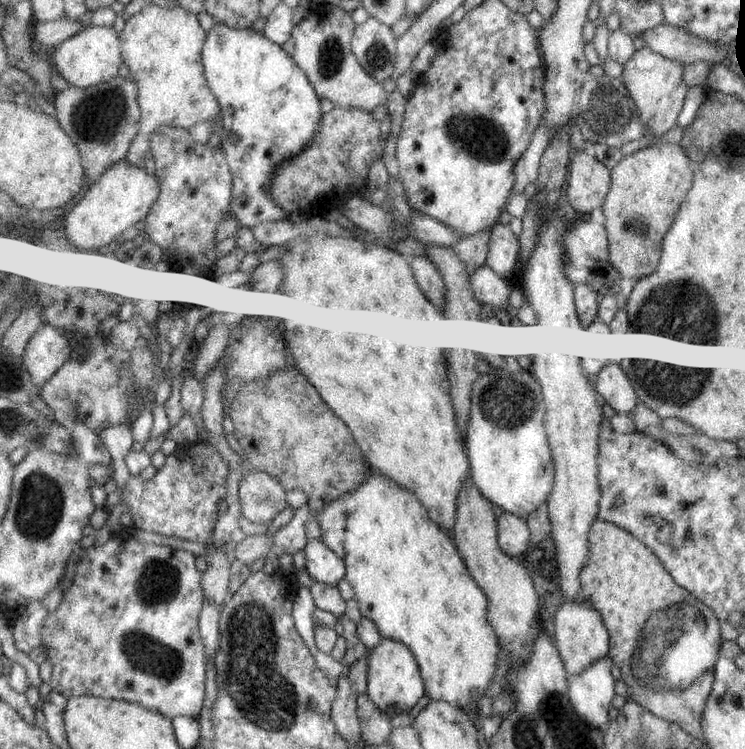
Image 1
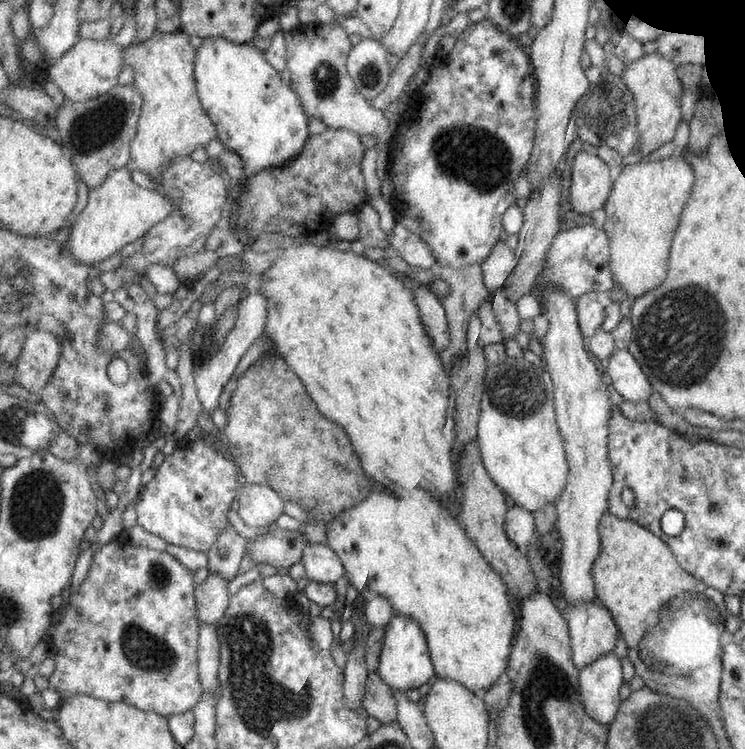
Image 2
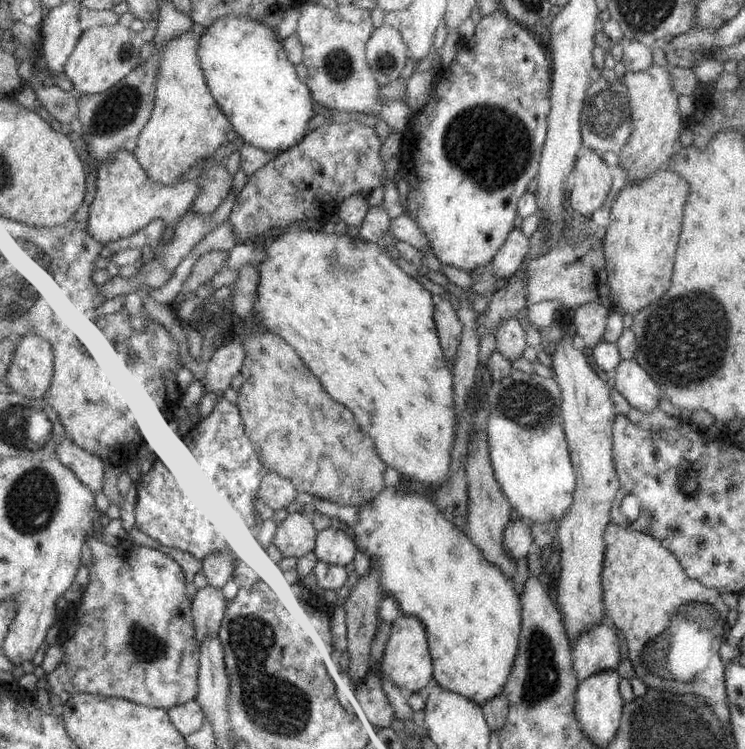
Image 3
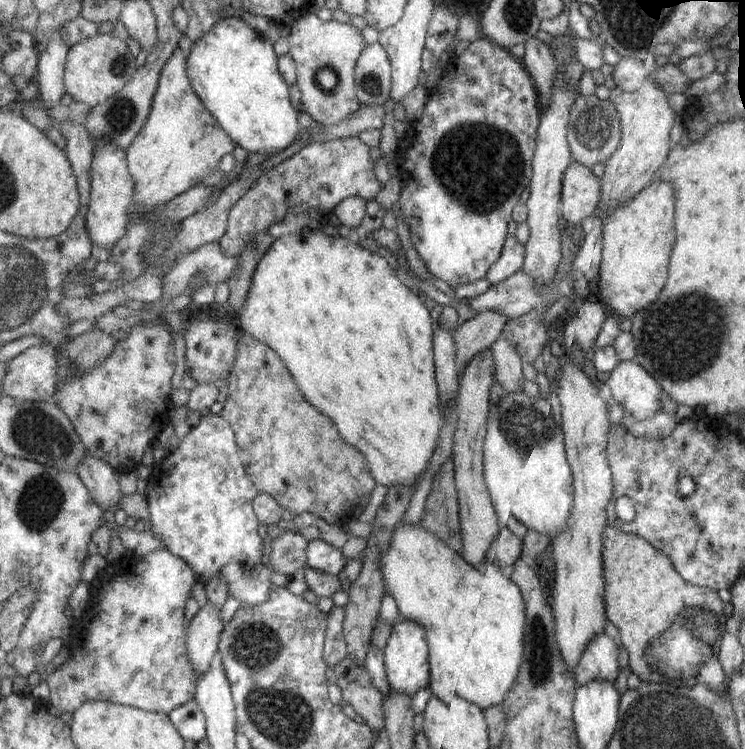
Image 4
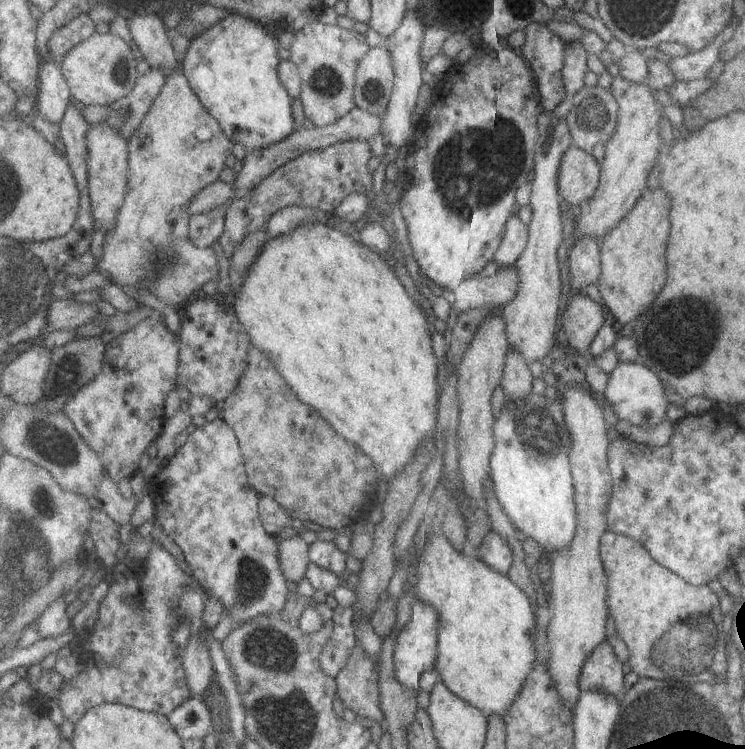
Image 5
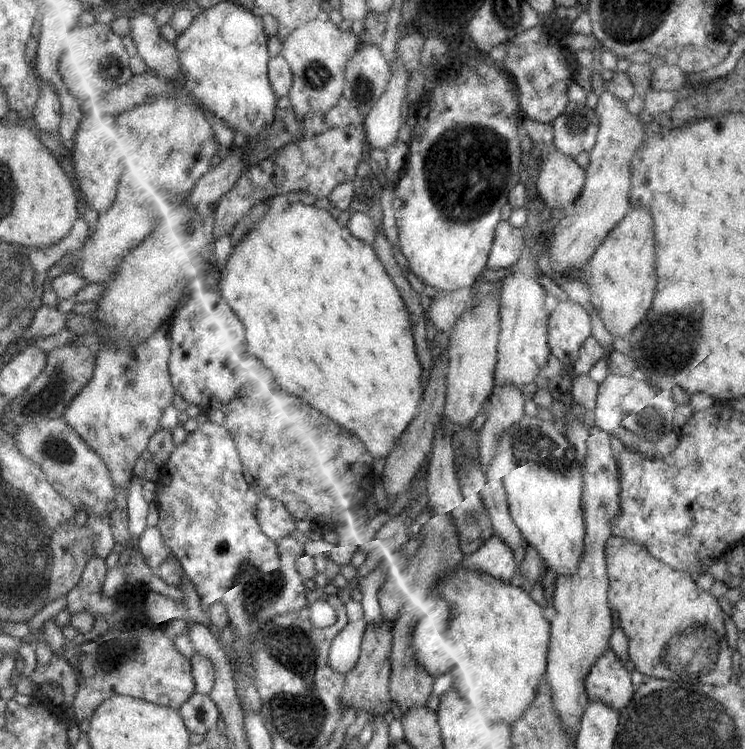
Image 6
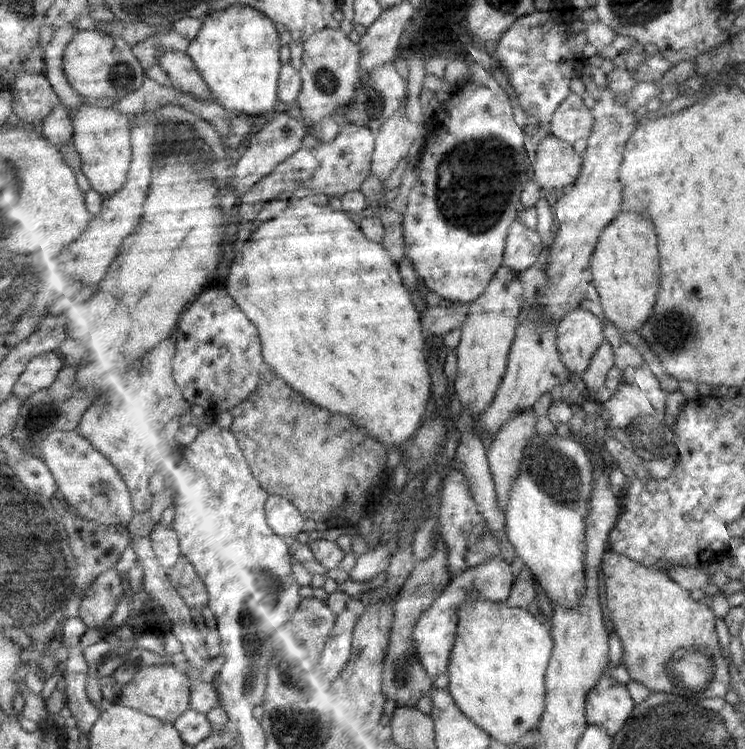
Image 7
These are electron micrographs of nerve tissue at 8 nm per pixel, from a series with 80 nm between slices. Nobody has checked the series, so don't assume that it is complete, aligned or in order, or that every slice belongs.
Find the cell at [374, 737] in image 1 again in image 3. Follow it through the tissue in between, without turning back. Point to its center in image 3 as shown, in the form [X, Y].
[370, 696]

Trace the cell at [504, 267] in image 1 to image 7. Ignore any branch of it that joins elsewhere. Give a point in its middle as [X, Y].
[524, 245]

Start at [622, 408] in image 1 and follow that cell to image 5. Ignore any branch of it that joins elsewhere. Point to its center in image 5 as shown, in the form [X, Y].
[636, 394]

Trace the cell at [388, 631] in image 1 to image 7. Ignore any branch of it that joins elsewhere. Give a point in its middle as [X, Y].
[497, 673]

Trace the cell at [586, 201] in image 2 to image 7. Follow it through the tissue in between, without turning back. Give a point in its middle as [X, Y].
[558, 168]

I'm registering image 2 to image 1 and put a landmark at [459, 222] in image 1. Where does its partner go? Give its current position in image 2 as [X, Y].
[452, 243]

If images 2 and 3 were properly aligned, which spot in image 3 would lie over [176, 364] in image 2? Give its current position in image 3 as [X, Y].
[187, 350]

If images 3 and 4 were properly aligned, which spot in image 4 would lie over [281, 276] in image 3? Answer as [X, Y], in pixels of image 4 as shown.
[277, 285]

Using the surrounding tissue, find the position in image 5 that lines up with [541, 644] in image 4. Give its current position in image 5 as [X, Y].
[540, 643]

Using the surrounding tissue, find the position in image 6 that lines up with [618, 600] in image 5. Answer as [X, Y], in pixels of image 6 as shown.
[622, 600]

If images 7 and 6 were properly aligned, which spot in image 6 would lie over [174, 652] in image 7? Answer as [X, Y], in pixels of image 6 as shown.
[176, 639]

